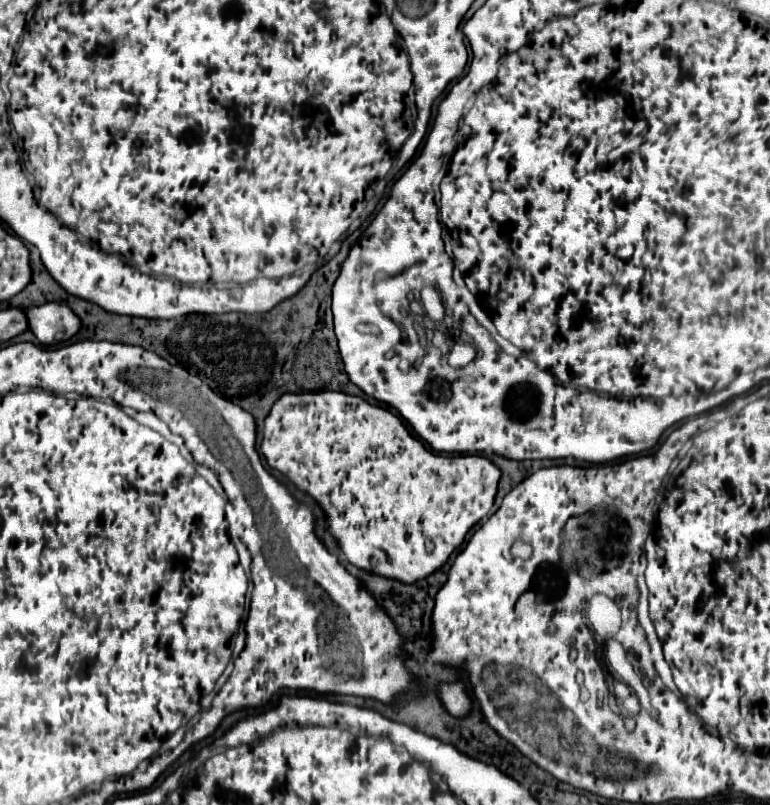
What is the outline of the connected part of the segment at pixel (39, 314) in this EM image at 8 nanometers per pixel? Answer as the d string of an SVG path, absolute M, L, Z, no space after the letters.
M44 304L24 310L26 320L40 344L56 344L56 334L64 332L64 338L72 338L80 330L78 316L62 304Z

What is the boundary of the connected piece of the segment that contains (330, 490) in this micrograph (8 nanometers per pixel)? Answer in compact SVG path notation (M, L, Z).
M332 390L284 394L280 400L276 400L276 404L270 410L270 416L264 420L264 440L260 444L260 452L264 454L264 458L272 470L282 472L288 480L292 480L300 490L308 492L322 506L322 510L328 516L328 532L338 540L338 546L350 564L364 568L364 570L372 570L376 574L388 576L388 578L396 578L400 582L408 582L408 584L430 576L464 542L464 536L470 532L470 528L490 512L490 508L494 504L496 490L498 490L498 480L500 480L500 470L488 458L484 458L484 456L434 454L434 452L426 450L424 444L408 432L408 428L402 424L402 420L398 420L396 414L388 412L386 408L370 404L364 398L350 396L344 392L332 392Z

